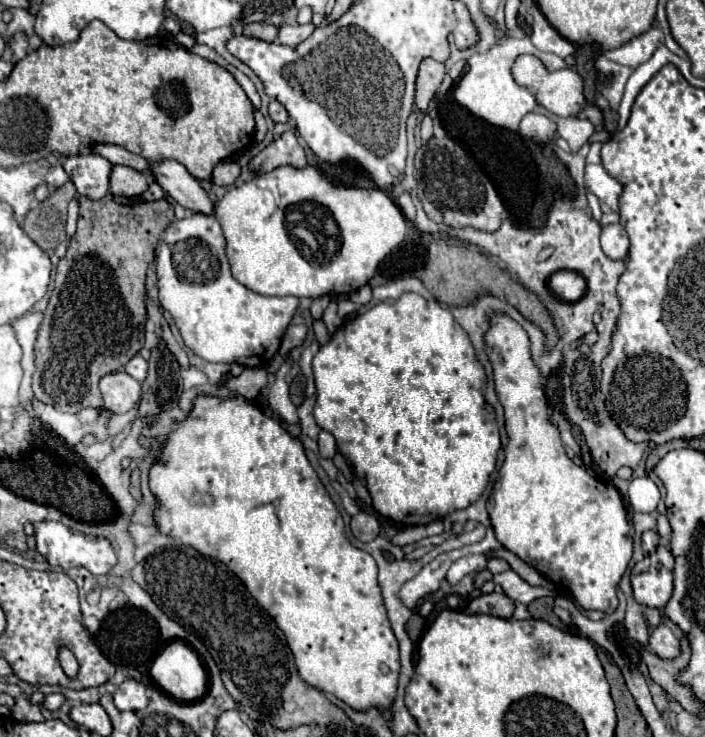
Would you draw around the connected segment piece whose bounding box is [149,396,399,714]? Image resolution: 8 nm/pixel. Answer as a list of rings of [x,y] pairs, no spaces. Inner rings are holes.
[[[199,396],[195,402],[195,408],[191,410],[191,414],[179,422],[175,426],[175,430],[169,434],[167,442],[161,444],[161,462],[155,462],[151,466],[149,472],[149,486],[151,492],[157,496],[159,500],[159,512],[155,514],[157,520],[157,528],[159,532],[173,536],[175,540],[193,546],[197,552],[201,552],[203,556],[215,558],[223,564],[227,564],[227,568],[231,568],[231,572],[235,572],[235,576],[239,576],[243,580],[243,584],[247,586],[249,594],[257,600],[257,604],[275,620],[275,624],[283,630],[287,644],[295,656],[295,664],[299,670],[299,676],[315,688],[321,688],[323,692],[335,694],[339,700],[343,700],[347,706],[351,706],[353,710],[359,712],[367,712],[371,708],[377,708],[381,714],[389,712],[395,700],[395,692],[397,692],[397,676],[399,676],[399,646],[395,640],[395,634],[391,632],[391,624],[387,620],[387,612],[381,600],[381,590],[377,586],[377,564],[375,560],[351,546],[351,542],[345,538],[343,532],[343,518],[339,516],[335,504],[331,502],[331,498],[327,496],[327,490],[323,488],[323,484],[319,482],[313,466],[309,464],[303,444],[297,438],[291,438],[277,420],[267,418],[251,400],[243,398],[243,396],[233,396],[227,400],[221,398],[213,398],[213,396]],[[271,502],[279,502],[279,507],[276,510],[277,518],[275,518],[275,508],[270,506]]]

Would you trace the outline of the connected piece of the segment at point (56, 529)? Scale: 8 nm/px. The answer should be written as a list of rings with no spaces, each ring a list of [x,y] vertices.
[[[37,522],[35,538],[37,538],[37,552],[43,554],[49,560],[49,564],[53,564],[53,566],[61,566],[61,568],[83,566],[93,574],[107,574],[117,562],[109,540],[87,536],[87,534],[75,534],[71,528],[59,524],[59,522]]]

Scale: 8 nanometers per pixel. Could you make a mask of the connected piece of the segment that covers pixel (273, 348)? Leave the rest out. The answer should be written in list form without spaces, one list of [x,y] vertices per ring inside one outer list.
[[[201,212],[193,214],[191,218],[177,220],[165,230],[157,248],[157,286],[159,304],[171,314],[175,326],[183,336],[185,346],[207,362],[237,362],[249,368],[265,368],[269,364],[267,360],[273,360],[273,356],[277,354],[281,338],[287,326],[291,324],[295,310],[299,308],[297,296],[261,296],[239,284],[229,270],[229,260],[225,254],[225,236],[217,218],[213,214]]]

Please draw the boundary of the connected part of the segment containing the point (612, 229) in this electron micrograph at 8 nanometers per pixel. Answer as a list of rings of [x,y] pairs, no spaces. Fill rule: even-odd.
[[[621,224],[603,226],[601,232],[601,246],[607,258],[611,260],[625,260],[629,254],[629,238]]]

